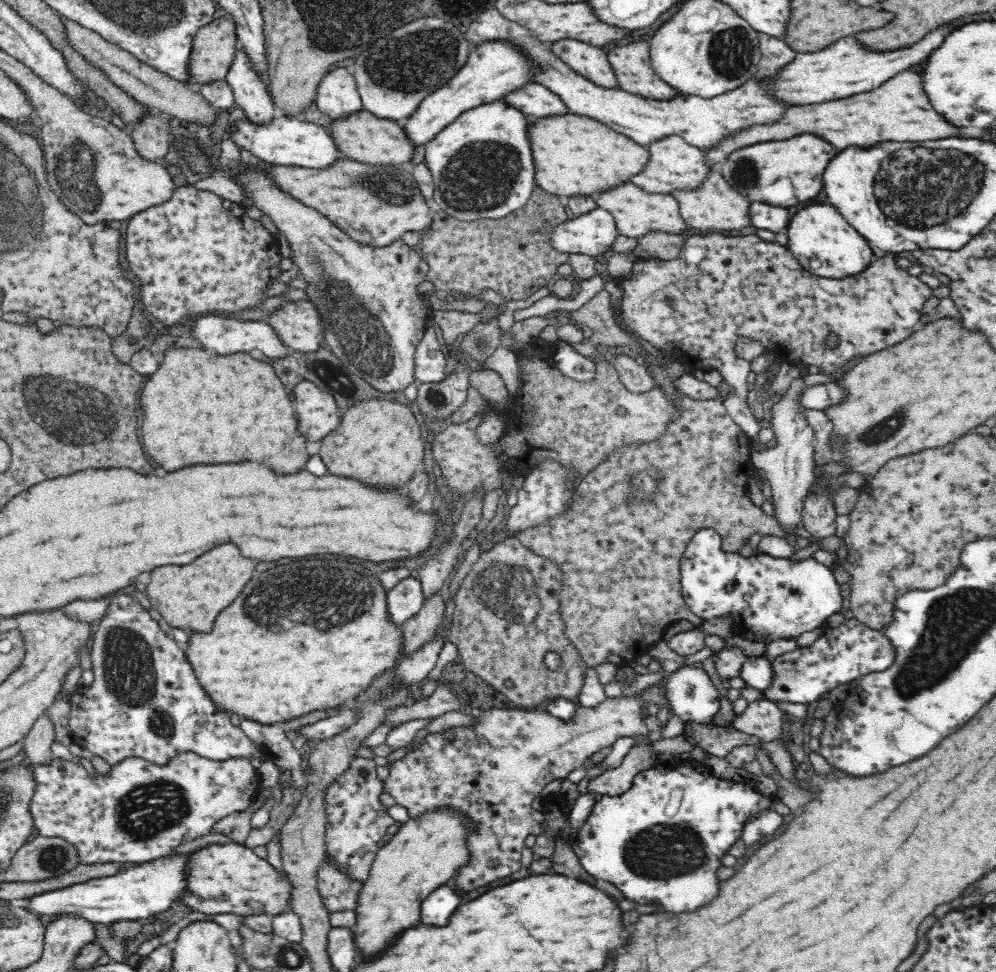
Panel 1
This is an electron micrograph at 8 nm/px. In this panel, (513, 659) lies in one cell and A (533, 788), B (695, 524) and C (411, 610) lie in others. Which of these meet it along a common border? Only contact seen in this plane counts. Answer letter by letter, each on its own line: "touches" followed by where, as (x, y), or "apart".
A: touches (527, 707)
B: touches (558, 598)
C: apart

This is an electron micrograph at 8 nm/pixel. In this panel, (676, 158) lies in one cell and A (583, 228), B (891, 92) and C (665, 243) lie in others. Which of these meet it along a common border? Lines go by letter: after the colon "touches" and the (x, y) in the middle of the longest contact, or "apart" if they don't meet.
A: apart
B: touches (708, 160)
C: apart

